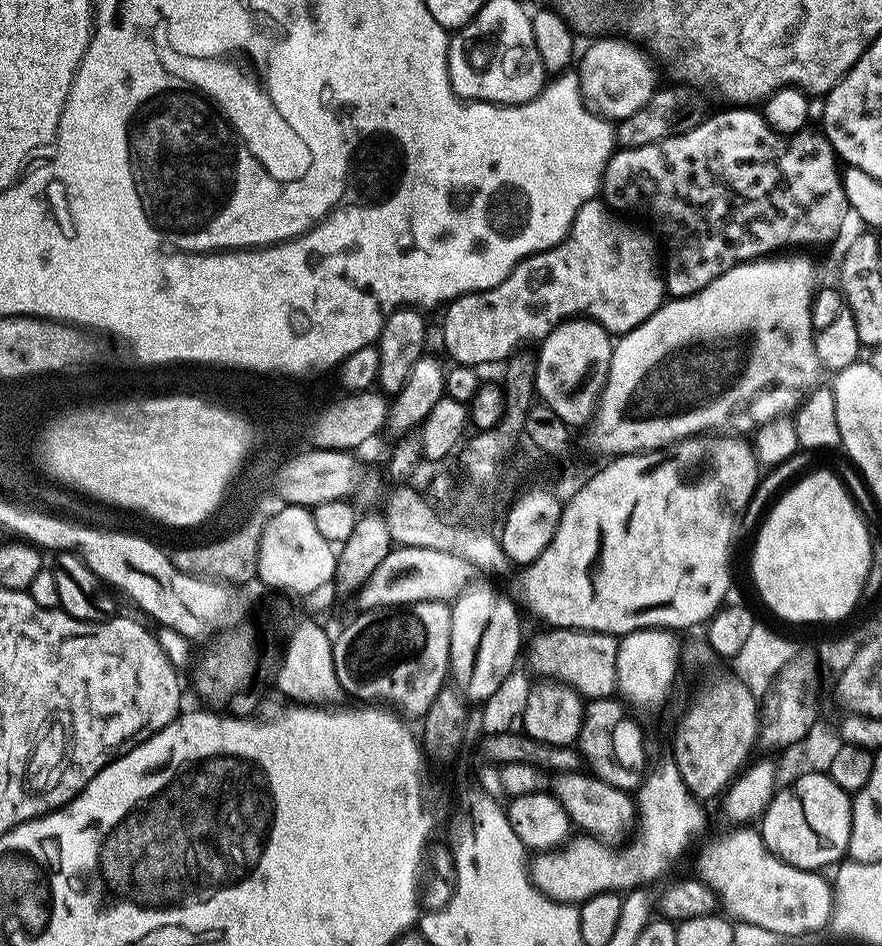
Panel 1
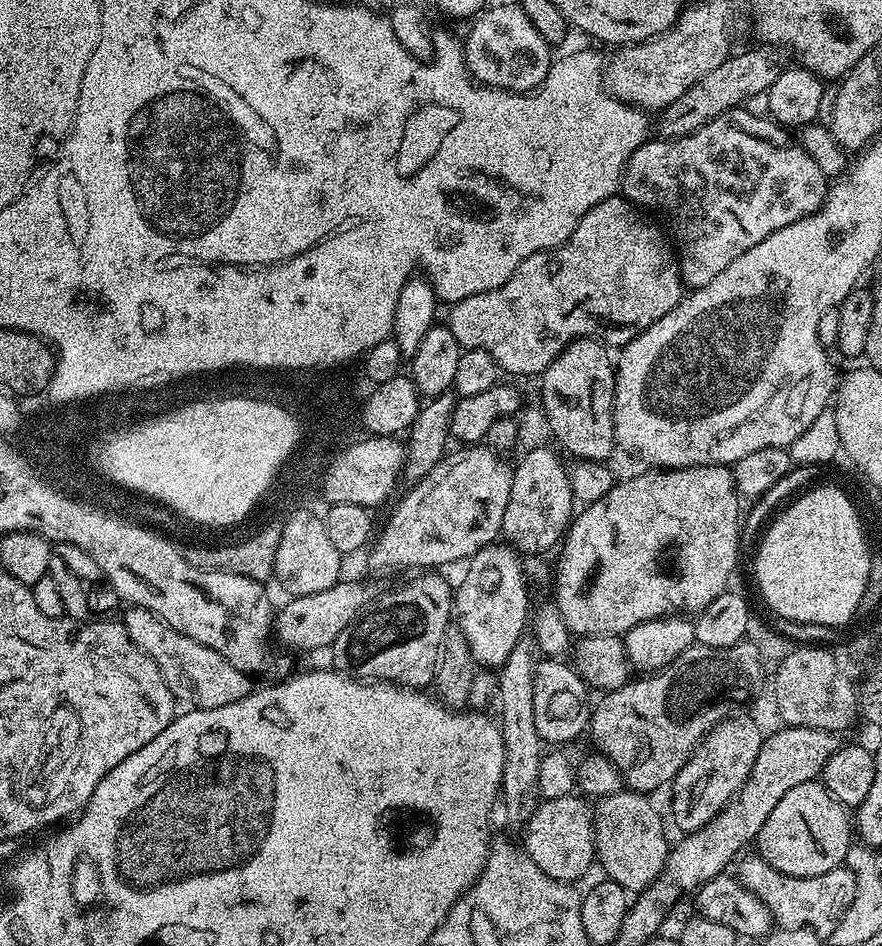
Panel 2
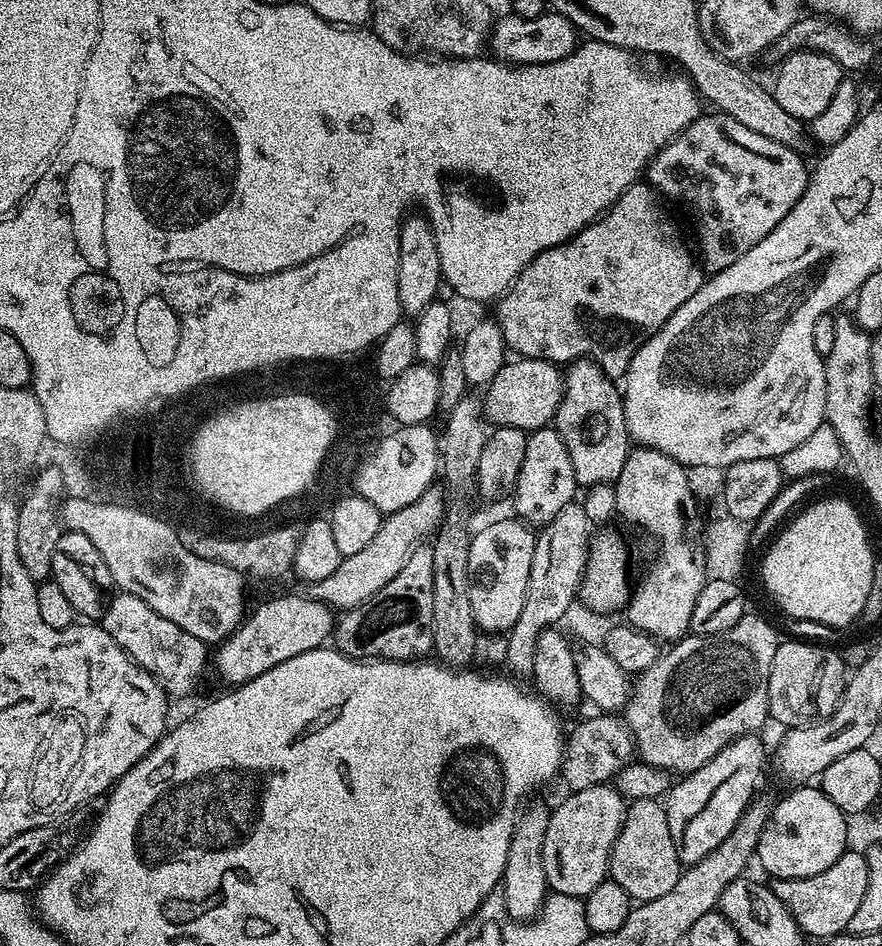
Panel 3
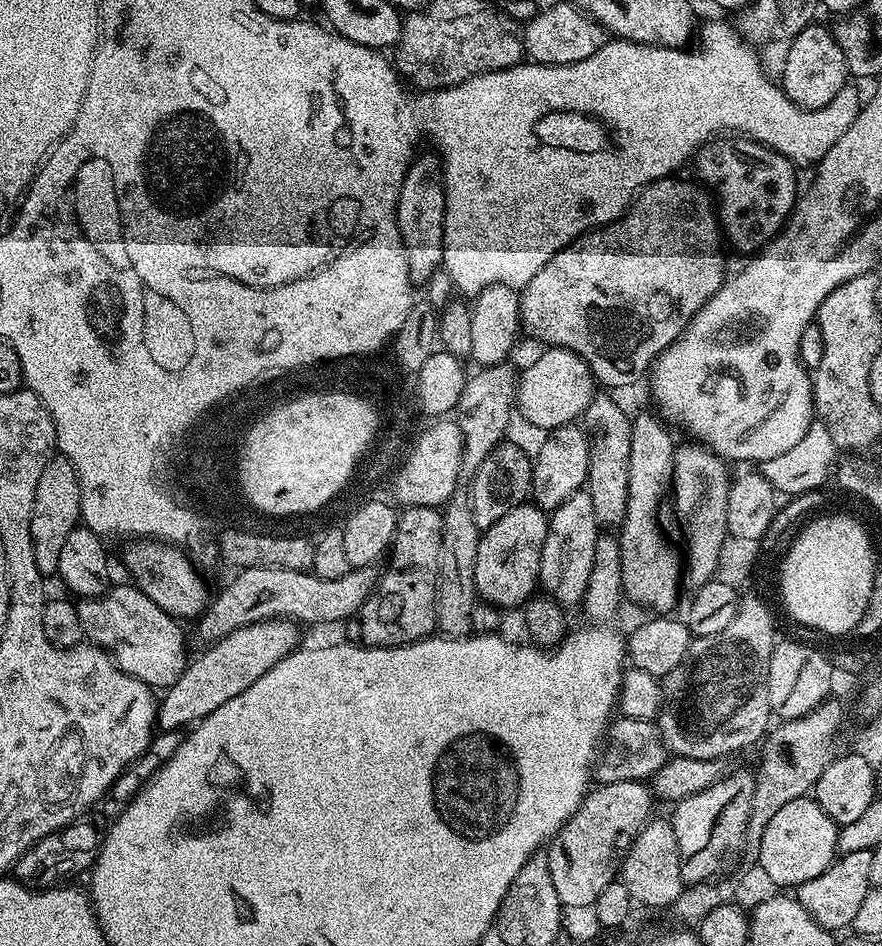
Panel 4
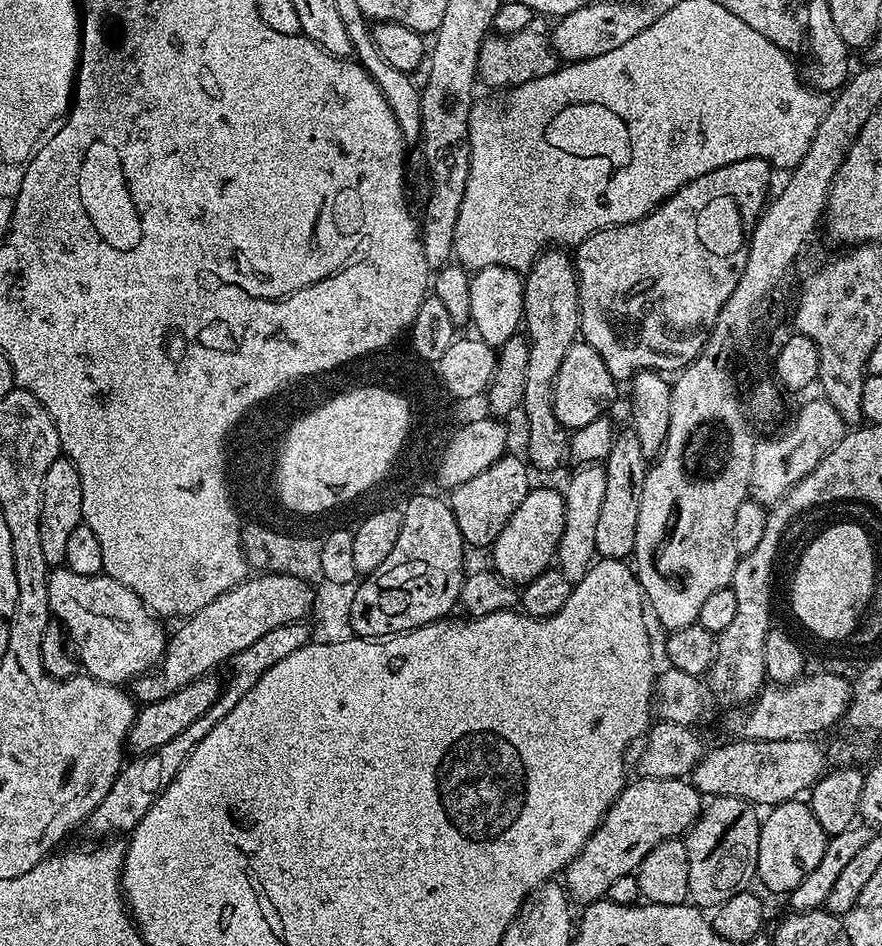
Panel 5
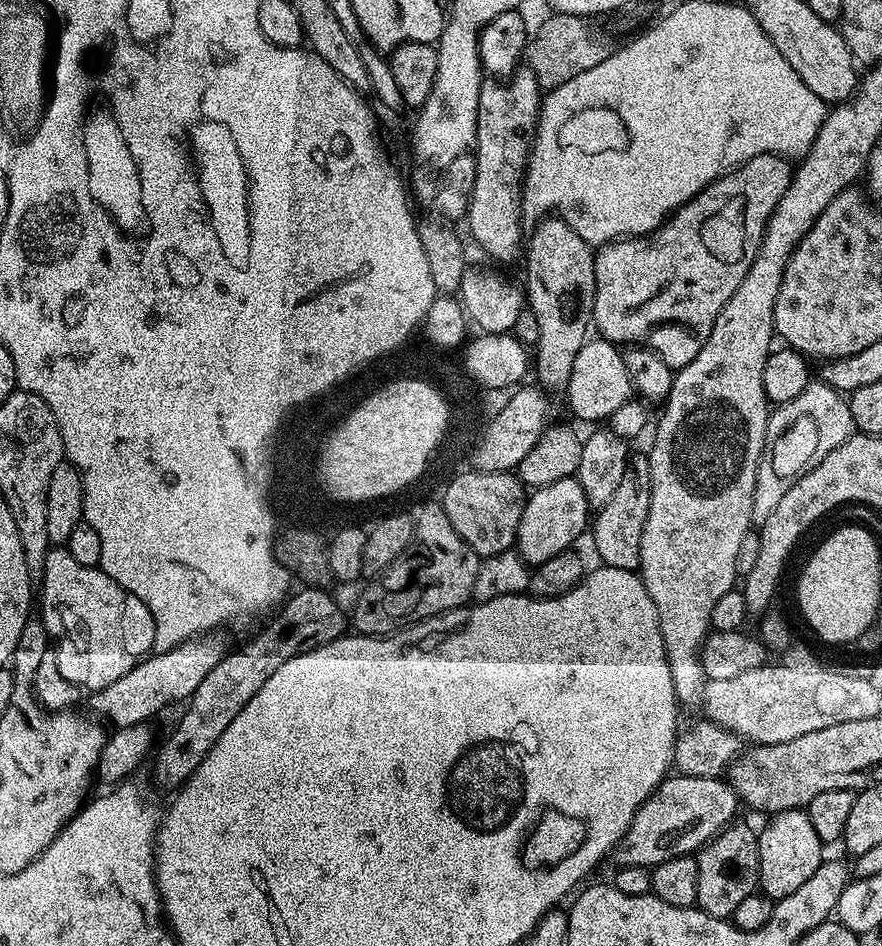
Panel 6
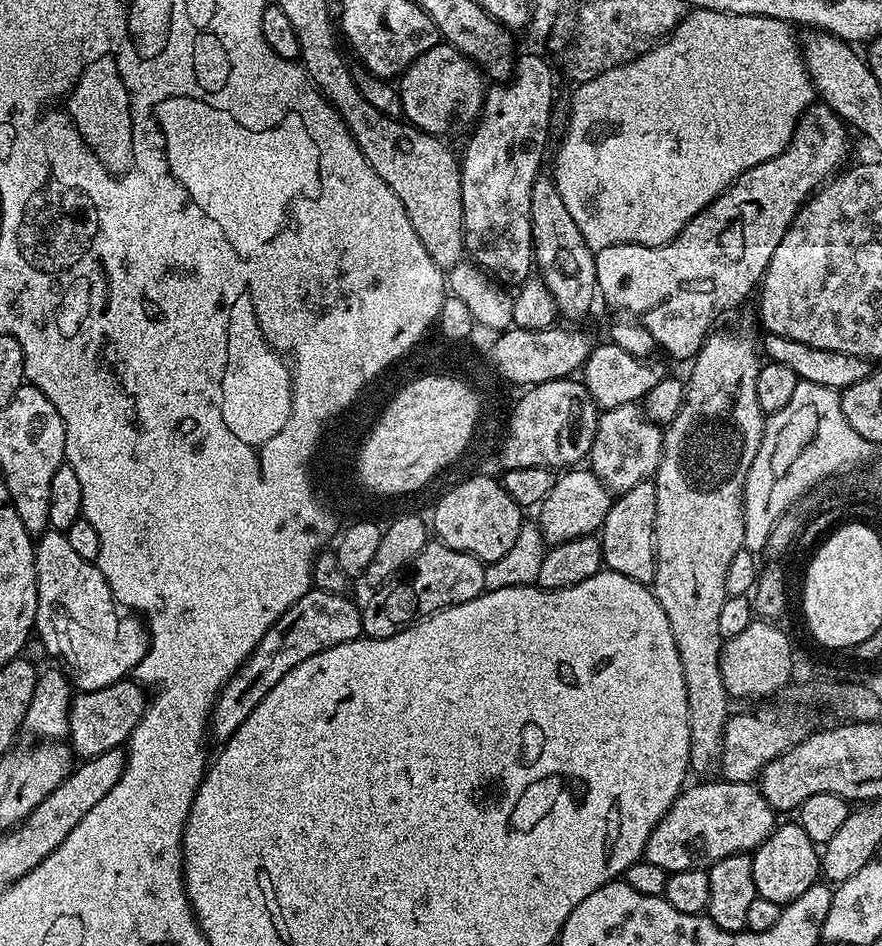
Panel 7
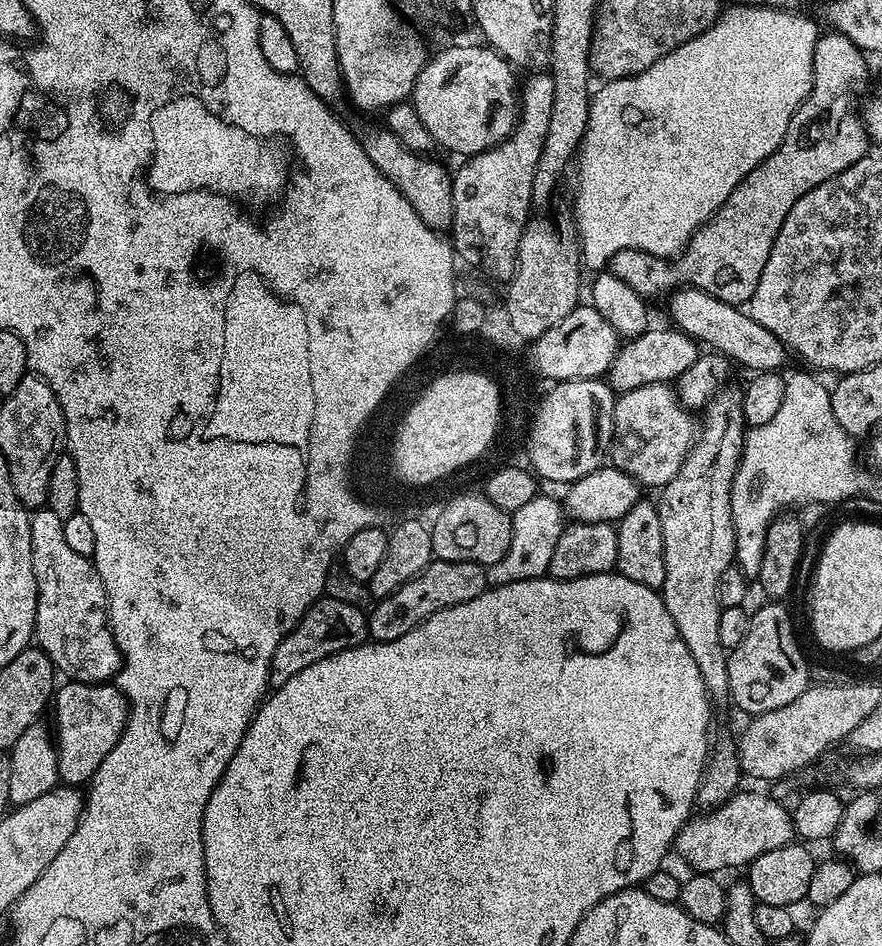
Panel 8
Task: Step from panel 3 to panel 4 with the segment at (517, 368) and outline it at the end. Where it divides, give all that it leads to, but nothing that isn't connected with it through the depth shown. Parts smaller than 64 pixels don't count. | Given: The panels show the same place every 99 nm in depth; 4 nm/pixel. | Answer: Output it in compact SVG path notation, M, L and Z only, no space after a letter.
M551 346L543 351L525 372L519 373L514 400L519 415L520 412L524 415L526 423L551 430L579 421L588 403L597 395L598 385L590 366L578 354Z

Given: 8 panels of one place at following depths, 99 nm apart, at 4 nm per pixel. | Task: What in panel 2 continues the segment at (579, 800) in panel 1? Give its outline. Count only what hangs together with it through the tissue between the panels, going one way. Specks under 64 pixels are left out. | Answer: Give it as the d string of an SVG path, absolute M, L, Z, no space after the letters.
M625 790L618 794L601 796L595 801L592 813L592 830L595 836L595 859L605 877L618 886L622 886L629 894L639 894L649 888L659 878L670 851L670 839L664 833L664 820L660 812L651 804L649 797L642 792Z

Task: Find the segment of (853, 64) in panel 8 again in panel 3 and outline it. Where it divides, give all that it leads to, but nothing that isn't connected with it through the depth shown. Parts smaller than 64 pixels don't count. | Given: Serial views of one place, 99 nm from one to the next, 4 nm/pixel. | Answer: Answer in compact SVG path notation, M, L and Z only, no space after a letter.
M647 182L631 184L613 202L612 207L603 216L599 216L598 219L586 225L584 229L569 238L564 244L546 249L530 261L521 271L520 276L513 281L511 288L503 296L499 297L498 303L496 304L500 304L496 308L496 312L500 316L496 316L498 317L500 328L504 332L504 340L507 347L517 357L530 360L550 360L557 366L567 366L574 360L593 360L613 382L623 381L624 376L628 373L630 362L634 358L637 350L655 332L660 331L660 327L672 317L674 310L678 310L678 306L682 306L682 302L690 302L690 298L694 298L694 294L698 294L698 290L704 285L706 279L706 272L702 267L701 261L694 255L693 249L692 252L688 249L688 244L684 241L684 236L680 233L679 226L672 221L671 214L664 207L666 207L665 201L651 184Z

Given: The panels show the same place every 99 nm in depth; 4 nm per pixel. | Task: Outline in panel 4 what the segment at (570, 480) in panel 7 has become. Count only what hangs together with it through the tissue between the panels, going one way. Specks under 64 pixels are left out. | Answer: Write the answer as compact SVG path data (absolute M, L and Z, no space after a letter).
M534 502L514 506L510 514L502 514L494 526L483 529L478 542L478 558L474 562L476 595L501 609L519 609L532 599L540 582L542 546L548 533L549 513Z

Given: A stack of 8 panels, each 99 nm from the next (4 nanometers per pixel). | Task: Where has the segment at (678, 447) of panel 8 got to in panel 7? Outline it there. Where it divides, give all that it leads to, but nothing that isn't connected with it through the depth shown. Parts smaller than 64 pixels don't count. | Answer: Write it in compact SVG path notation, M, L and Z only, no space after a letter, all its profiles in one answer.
M639 403L609 408L601 411L599 417L600 421L594 434L594 446L587 459L592 473L613 494L630 490L643 480L652 480L662 458L664 434L661 425L646 416Z

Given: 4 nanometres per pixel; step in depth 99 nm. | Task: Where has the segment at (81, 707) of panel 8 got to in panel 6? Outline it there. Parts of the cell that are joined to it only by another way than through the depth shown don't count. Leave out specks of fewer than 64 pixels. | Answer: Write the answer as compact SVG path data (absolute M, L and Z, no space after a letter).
M201 634L166 652L149 655L136 664L130 674L122 674L122 678L110 682L110 686L99 688L87 697L88 704L92 707L91 715L109 725L112 723L113 729L147 724L153 719L151 716L158 715L163 708L168 708L179 700L191 700L202 678L206 678L206 674L218 666L225 654L226 647L224 648L220 634Z

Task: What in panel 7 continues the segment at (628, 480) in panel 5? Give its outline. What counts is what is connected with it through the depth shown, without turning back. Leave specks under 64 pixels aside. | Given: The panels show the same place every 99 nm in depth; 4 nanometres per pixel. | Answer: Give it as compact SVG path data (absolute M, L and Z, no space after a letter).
M652 480L638 482L630 490L619 493L613 499L610 510L606 514L606 522L600 527L599 537L604 554L604 568L617 572L626 578L634 578L634 582L651 585L656 573L656 511L658 510L658 494Z

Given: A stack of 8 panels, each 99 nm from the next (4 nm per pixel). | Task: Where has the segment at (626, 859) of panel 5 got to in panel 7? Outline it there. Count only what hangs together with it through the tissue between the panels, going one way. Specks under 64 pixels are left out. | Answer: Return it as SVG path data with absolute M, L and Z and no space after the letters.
M723 778L704 780L696 783L700 784L696 784L694 786L689 785L688 787L685 787L684 791L680 793L679 798L676 799L675 802L672 804L671 810L668 811L666 815L664 815L662 819L659 820L658 826L656 826L651 832L650 838L647 840L647 846L644 848L644 858L654 863L654 866L659 866L670 874L677 872L678 870L709 868L713 866L713 864L716 864L718 861L720 861L722 858L755 851L757 848L760 847L760 844L765 841L766 838L771 834L778 822L775 809L772 809L769 806L769 803L766 802L763 794L761 794L759 790L759 787L755 783L736 783L730 782L729 780Z

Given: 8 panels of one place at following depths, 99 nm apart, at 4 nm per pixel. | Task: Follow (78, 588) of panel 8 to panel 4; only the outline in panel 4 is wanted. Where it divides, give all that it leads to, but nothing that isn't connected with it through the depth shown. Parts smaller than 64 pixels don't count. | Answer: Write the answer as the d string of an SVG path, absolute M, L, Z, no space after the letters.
M128 582L117 588L109 587L100 596L81 599L76 604L76 609L85 637L96 647L103 648L126 674L138 678L153 690L166 690L171 684L178 682L178 678L182 678L182 670L188 665L190 651L188 652L188 644L184 641L184 632L180 629L181 621L162 610L162 606L158 606L139 588Z

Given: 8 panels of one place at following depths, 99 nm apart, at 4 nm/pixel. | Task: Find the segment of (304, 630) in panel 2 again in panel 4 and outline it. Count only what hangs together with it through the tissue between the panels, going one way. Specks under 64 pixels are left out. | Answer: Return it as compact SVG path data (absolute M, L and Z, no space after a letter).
M263 620L254 622L250 626L242 626L230 634L226 634L221 640L211 641L205 647L208 648L205 652L200 652L197 656L195 653L189 659L188 665L182 670L182 678L178 678L178 682L171 684L159 697L156 710L159 731L175 732L187 729L189 726L205 720L210 714L214 714L214 710L218 710L218 706L222 706L222 702L230 702L230 698L238 698L238 694L242 694L242 690L246 690L249 686L254 686L254 682L258 678L262 678L262 674L266 674L266 670L270 670L275 664L282 662L282 658L286 658L291 652L297 651L298 645L301 643L301 641L299 642L299 631L301 632L301 629L295 620Z

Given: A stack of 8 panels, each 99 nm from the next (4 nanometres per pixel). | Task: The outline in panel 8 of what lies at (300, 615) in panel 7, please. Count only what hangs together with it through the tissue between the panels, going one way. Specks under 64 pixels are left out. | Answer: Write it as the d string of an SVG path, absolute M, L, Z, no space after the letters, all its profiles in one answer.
M325 594L312 603L300 623L284 635L282 642L278 642L278 650L274 650L268 671L269 685L273 689L281 688L283 684L290 682L290 678L294 678L294 674L306 670L306 666L314 666L314 662L342 650L350 650L368 639L368 616L365 609L350 602L338 602L338 598L330 598Z

